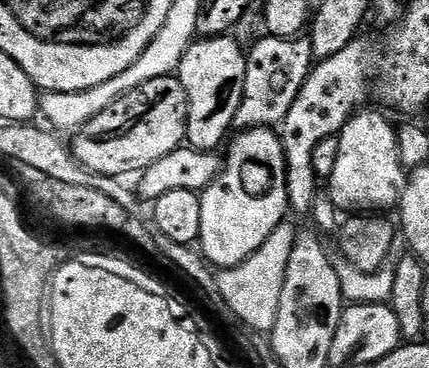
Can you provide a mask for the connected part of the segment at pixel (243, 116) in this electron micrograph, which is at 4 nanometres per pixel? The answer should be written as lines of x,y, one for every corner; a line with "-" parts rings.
308,36
264,37
247,50
247,80
243,84
243,100
239,104
239,112
235,112
233,121
234,127
241,132
254,130
256,126
280,127
287,112
291,112
291,104
295,104
295,96
299,96
299,88
303,88
309,71
315,65

